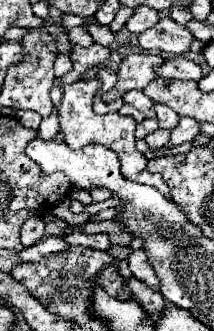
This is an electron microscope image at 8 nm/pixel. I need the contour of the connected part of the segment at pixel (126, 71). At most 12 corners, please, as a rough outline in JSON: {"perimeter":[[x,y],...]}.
{"perimeter":[[152,53],[126,55],[104,103],[144,89],[164,63]]}

